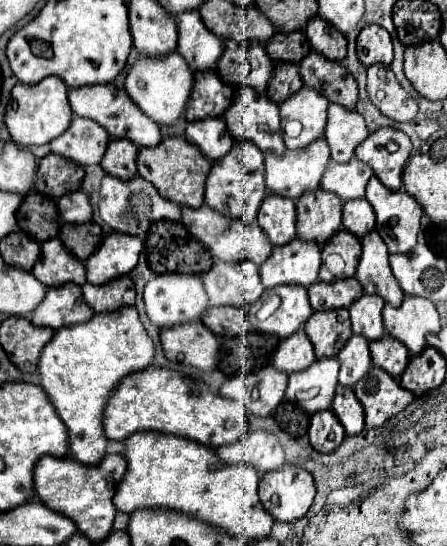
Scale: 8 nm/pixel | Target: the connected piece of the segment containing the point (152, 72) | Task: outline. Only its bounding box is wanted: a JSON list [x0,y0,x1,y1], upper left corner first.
[126,50,194,124]

